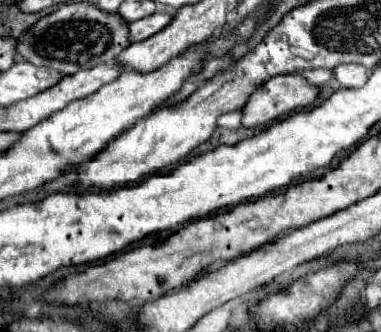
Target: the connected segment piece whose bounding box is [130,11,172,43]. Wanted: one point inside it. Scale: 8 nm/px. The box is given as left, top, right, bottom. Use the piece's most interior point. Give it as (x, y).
(143, 28)

